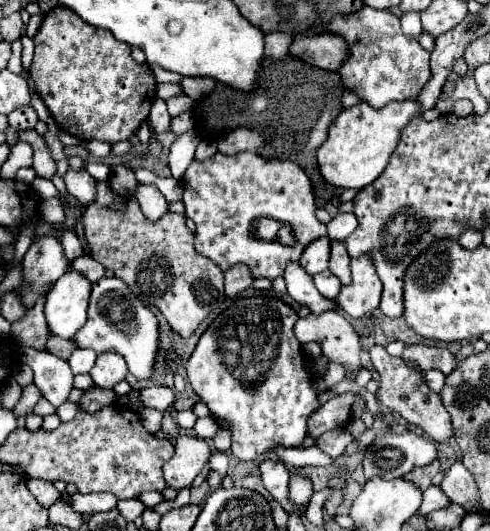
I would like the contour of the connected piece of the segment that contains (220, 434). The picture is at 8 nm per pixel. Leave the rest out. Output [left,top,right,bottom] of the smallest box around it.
[213,429,231,451]

